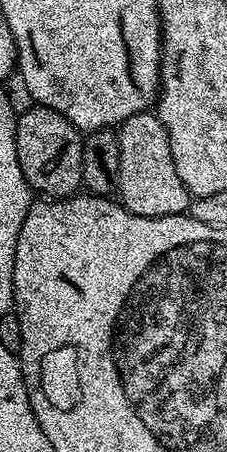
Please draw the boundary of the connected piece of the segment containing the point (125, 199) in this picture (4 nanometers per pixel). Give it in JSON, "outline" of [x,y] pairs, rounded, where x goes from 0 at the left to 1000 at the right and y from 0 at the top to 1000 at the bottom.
{"outline":[[[639,243],[555,261],[524,277],[520,332],[537,341],[529,369],[529,403],[520,409],[520,442],[551,460],[568,460],[612,478],[784,478],[824,471],[837,460],[837,436],[802,394],[784,394],[784,376],[767,367],[767,341],[749,341],[740,290],[687,259],[683,246]]]}

